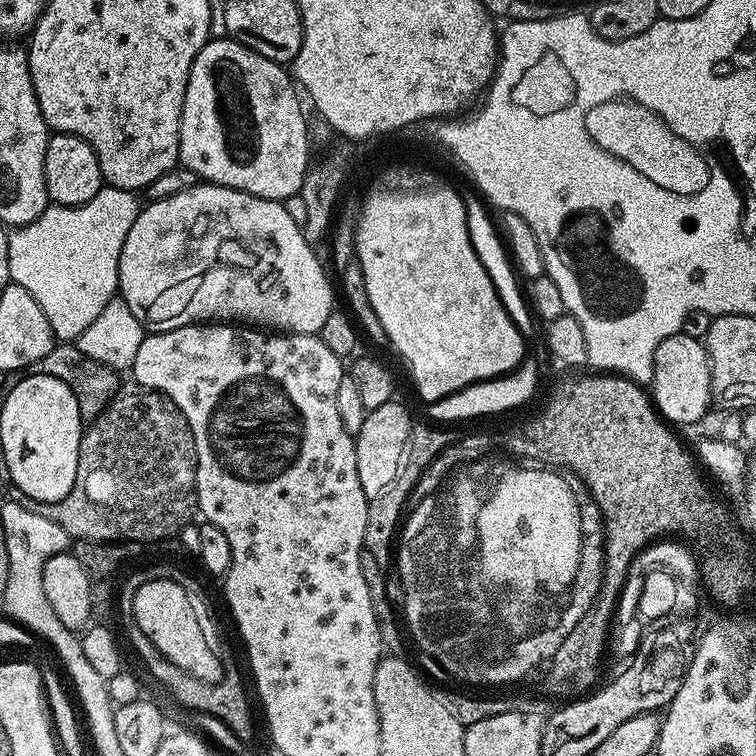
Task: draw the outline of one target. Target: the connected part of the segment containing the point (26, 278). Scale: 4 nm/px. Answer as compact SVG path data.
M102 187L90 202L78 206L62 206L49 203L48 209L34 222L21 228L14 228L8 234L8 279L11 283L22 286L42 306L42 314L50 321L57 341L75 342L102 314L102 306L118 296L118 258L122 254L122 242L126 242L126 234L130 234L130 226L134 226L134 218L138 218L142 207L136 201L135 191L127 192L121 188Z

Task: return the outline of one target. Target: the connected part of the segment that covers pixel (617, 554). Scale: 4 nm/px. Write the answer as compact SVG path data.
M592 374L596 376L584 376L581 378L581 380L576 380L573 382L572 385L569 386L568 389L565 390L565 392L560 392L557 394L556 397L553 398L552 401L549 402L548 405L545 406L544 409L541 410L540 413L533 415L531 417L533 421L532 425L532 436L535 436L537 441L540 441L540 445L543 445L543 448L547 449L547 457L551 458L552 460L556 459L558 463L557 465L563 466L571 475L577 476L578 479L580 479L581 482L583 482L586 487L588 487L588 492L592 497L594 498L594 502L598 502L598 510L601 512L602 515L604 515L604 577L602 578L602 586L601 586L601 594L599 595L599 603L596 606L596 609L593 609L592 613L589 616L586 616L584 618L583 623L580 623L579 628L576 628L575 633L573 635L570 635L568 640L564 641L563 648L560 648L559 655L556 656L556 663L555 663L555 669L551 670L547 675L543 677L542 682L545 683L550 689L550 693L548 694L549 697L552 698L558 698L559 696L566 696L564 698L577 698L582 697L585 694L588 694L593 691L597 687L598 682L596 682L596 679L600 676L600 659L604 656L604 650L606 654L606 649L609 647L610 644L610 633L613 631L613 625L616 618L616 606L619 602L620 595L623 592L623 586L624 583L627 580L627 576L630 574L630 568L631 563L634 562L635 558L641 551L643 551L644 548L647 548L649 544L654 544L656 541L659 541L661 538L683 538L685 541L688 540L697 540L698 543L701 544L702 547L708 548L711 546L711 544L736 544L740 540L740 532L738 529L736 529L736 524L734 521L732 521L732 516L730 513L728 513L728 508L726 505L723 504L722 501L719 500L718 497L715 496L714 493L712 493L713 485L710 483L709 477L705 475L705 473L702 471L701 465L698 463L697 457L694 455L693 449L691 447L687 448L686 445L683 444L682 441L679 440L678 437L675 436L673 425L669 424L667 420L664 419L663 416L660 415L659 412L656 411L656 405L652 403L649 393L645 391L641 385L637 384L634 380L629 380L619 374Z

